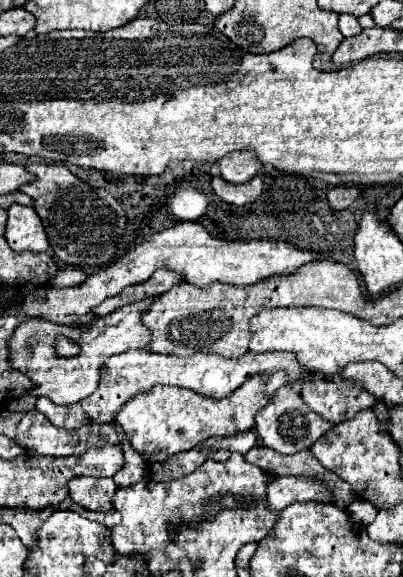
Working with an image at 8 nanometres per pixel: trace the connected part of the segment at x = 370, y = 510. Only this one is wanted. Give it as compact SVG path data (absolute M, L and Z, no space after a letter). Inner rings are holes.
M356 498L352 504L348 504L348 506L346 506L346 512L348 512L348 516L350 516L352 522L356 522L356 524L360 524L360 526L364 526L364 528L366 528L366 526L376 518L376 514L378 514L378 510L376 510L370 502L360 500L360 498Z

